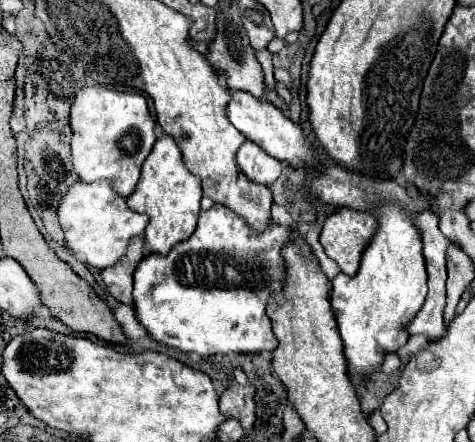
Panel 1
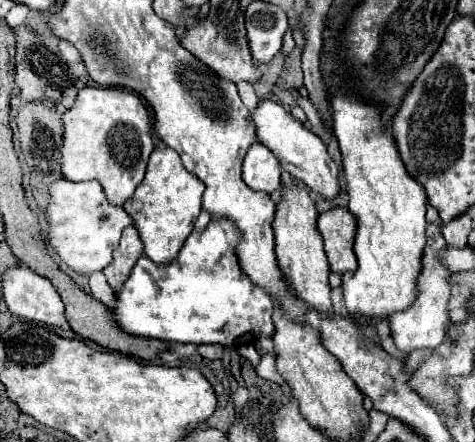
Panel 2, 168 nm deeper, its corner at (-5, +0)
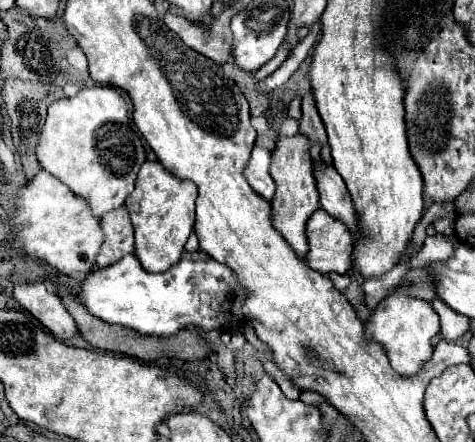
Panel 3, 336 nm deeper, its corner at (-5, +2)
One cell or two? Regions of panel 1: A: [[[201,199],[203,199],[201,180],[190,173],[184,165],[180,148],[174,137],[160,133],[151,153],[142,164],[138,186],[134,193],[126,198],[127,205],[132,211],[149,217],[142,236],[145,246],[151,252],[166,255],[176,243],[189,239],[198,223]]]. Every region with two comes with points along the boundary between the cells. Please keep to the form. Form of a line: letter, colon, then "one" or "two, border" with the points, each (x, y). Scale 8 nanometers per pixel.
A: one

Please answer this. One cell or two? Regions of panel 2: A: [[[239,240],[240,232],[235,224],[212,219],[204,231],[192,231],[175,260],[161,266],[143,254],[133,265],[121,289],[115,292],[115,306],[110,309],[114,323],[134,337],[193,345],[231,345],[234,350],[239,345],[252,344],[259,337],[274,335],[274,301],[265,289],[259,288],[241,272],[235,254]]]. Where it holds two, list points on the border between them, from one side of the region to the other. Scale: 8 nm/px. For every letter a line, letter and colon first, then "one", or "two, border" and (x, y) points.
A: one

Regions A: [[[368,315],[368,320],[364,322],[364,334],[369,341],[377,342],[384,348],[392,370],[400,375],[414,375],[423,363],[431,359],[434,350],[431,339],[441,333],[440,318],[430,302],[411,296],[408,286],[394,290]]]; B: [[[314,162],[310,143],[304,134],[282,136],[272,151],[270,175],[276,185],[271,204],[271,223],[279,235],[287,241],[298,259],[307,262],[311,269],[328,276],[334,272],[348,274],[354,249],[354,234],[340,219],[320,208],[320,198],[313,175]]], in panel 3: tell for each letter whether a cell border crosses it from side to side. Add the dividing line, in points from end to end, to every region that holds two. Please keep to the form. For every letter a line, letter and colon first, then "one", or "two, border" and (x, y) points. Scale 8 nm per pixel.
A: one
B: two, border (319, 208), (305, 223), (308, 245), (308, 251), (305, 256), (306, 261)

